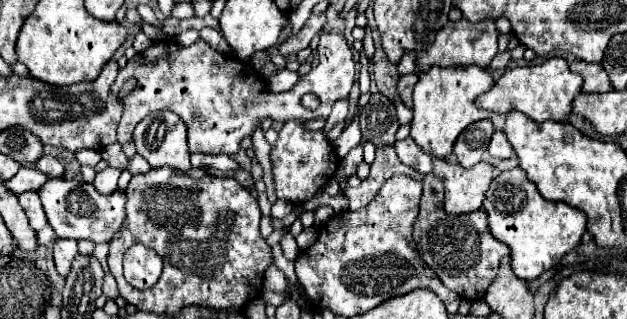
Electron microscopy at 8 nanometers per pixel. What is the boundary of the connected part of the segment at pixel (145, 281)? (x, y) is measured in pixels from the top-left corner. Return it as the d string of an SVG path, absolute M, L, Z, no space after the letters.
M134 244L124 254L124 276L134 288L150 288L162 274L162 258L144 248L144 244Z

